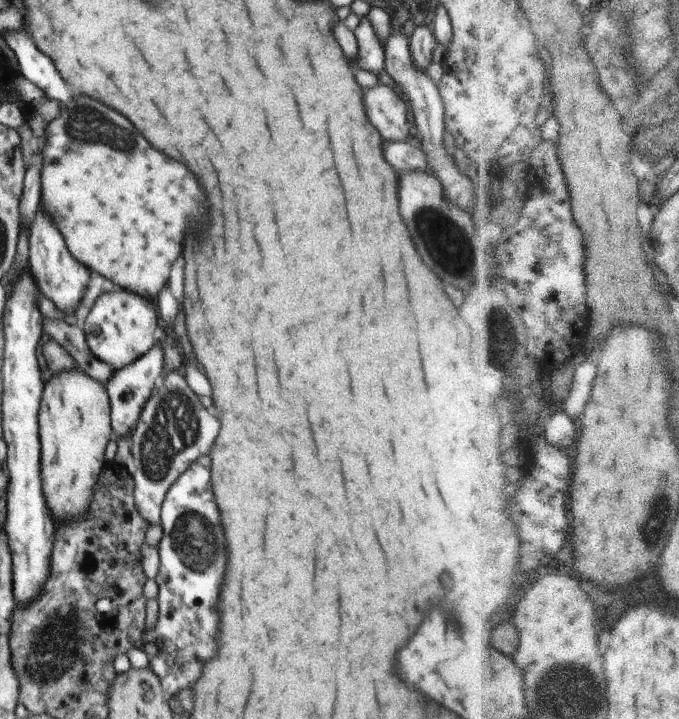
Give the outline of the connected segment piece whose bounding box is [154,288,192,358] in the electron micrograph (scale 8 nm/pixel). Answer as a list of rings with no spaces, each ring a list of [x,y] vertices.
[[[164,288],[162,292],[159,292],[154,302],[157,314],[159,315],[159,321],[164,320],[168,326],[172,326],[172,330],[174,330],[178,342],[180,342],[182,354],[184,354],[186,358],[192,358],[190,342],[188,342],[186,330],[184,330],[184,314],[182,314],[182,308],[180,308],[180,304],[176,302],[176,298],[170,294],[168,288]]]

